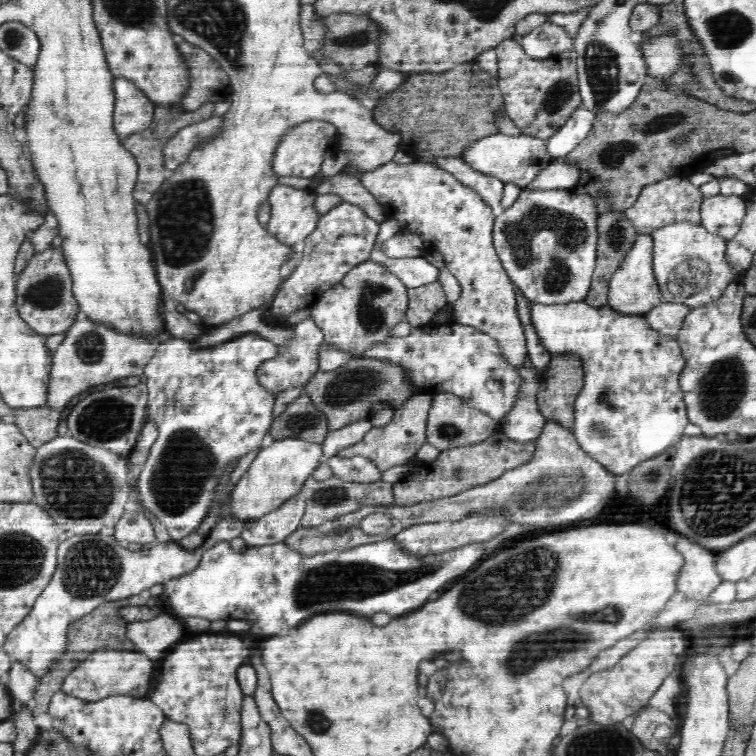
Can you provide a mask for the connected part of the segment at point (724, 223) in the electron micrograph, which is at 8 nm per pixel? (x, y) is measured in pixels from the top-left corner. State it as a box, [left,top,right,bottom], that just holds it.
[700,194,746,241]

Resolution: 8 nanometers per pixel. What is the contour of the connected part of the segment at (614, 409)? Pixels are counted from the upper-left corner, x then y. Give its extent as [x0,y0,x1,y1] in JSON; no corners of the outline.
[530,301,688,475]

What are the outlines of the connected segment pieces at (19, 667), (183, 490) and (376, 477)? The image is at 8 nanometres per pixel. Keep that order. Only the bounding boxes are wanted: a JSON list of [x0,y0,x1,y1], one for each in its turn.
[[5,661,37,708],[137,333,278,542],[324,455,381,483]]

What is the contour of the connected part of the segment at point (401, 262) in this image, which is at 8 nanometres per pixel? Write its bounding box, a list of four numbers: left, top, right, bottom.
[372,246,438,288]

